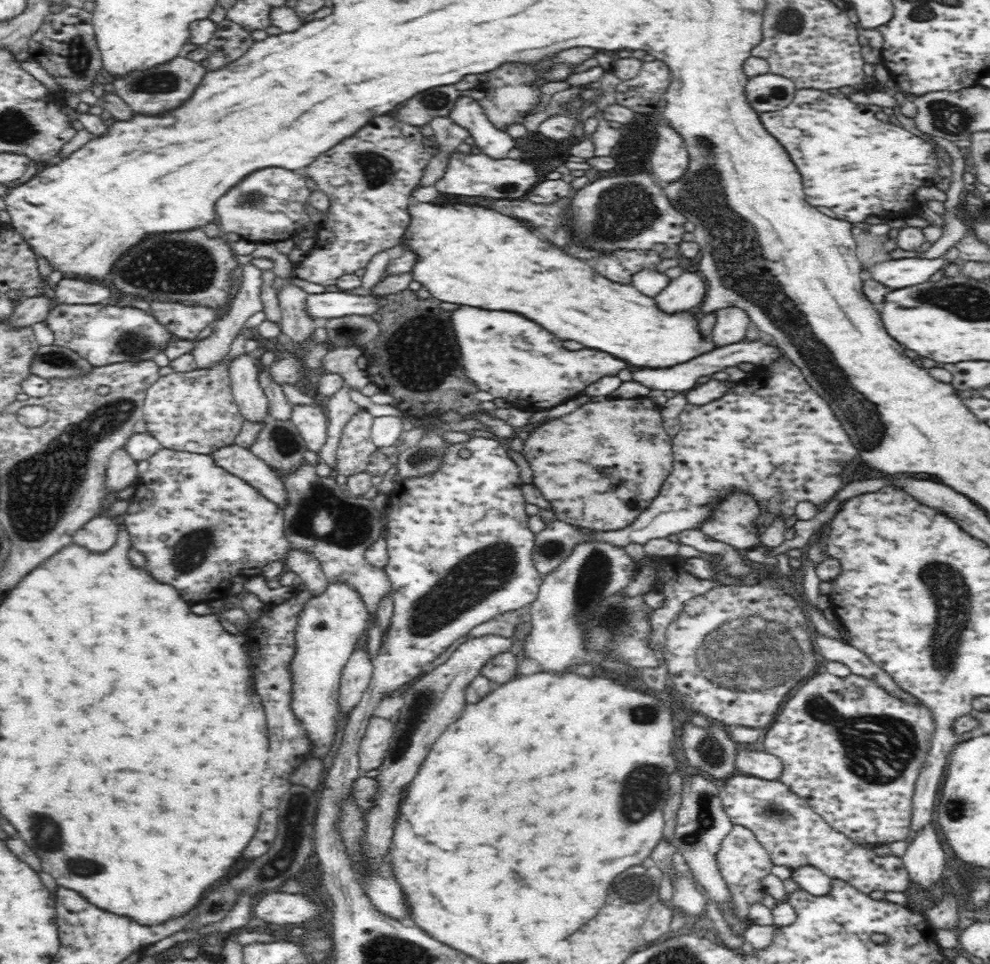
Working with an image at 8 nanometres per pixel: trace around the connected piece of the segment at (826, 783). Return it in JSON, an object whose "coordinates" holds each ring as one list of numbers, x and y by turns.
{"coordinates":[[820,673,806,684,802,684,802,688,794,689,792,693,796,694,786,701,786,706,782,708,782,712,778,713,778,718,774,720,774,724,771,724,769,730,766,731,763,741,765,750,780,757,784,763,784,774,780,780,798,796,801,796,803,800,806,800,812,811,818,814,829,826,845,833,846,836,859,844,888,845,890,842,908,840,912,837,916,830,913,823,916,780,918,780,918,772,920,772,920,768,928,756,930,738,933,737,934,725,930,711,922,706,918,699,912,699,909,696,902,697,901,692,897,692,897,688,888,688,878,683,877,680,854,673,846,676,846,678,836,678,836,676,828,673]]}

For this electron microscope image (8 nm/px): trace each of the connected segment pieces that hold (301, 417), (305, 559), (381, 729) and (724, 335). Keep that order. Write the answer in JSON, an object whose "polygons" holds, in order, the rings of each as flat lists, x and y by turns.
{"polygons":[[[293,406,291,423,295,425,300,438,305,442,304,446,310,452,317,453,326,444,328,438,327,416,324,415,320,408,314,408,313,406]],[[294,550,287,554,284,563,295,572,300,579,300,586,303,586,309,596,316,597,324,594,329,586,329,579,326,578,320,562,303,554,299,550]],[[370,716,358,741,358,768,363,774,372,769,379,769,390,749,390,741,395,732,395,725,384,718]],[[731,306,716,312,718,312,718,320,716,320,716,326,712,330,716,343,724,346,724,344,745,339,746,330,751,322,745,310]]]}

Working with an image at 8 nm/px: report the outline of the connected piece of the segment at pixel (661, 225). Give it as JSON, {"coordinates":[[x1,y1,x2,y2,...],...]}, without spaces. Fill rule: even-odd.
{"coordinates":[[644,170,622,174,622,176,606,176,592,180,586,186,572,189,560,214,560,226,567,232,567,241,560,252,568,254,574,248,598,255,614,255,625,252,639,252,642,255,652,251,654,244,664,244,666,249,658,256,658,260,674,260,680,256,680,242,684,240,684,224,687,218,670,206,670,200,661,181]]}

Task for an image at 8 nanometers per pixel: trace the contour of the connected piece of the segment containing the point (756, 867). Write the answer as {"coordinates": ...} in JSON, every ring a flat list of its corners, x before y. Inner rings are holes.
{"coordinates":[[735,824,730,828,728,836,722,840,720,850,717,854,718,865,726,883,730,885,730,891,734,895,736,911,742,918,747,918,748,908,754,902,761,902,763,887,761,880,770,873,773,866,767,850,757,840,756,834,741,826]]}

